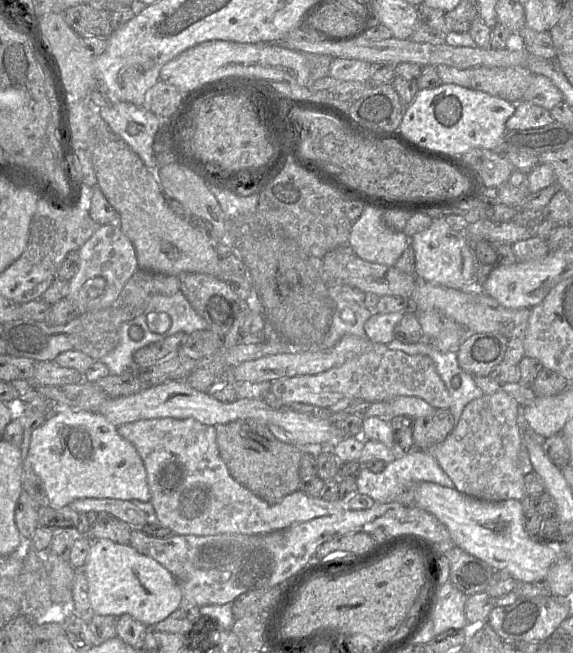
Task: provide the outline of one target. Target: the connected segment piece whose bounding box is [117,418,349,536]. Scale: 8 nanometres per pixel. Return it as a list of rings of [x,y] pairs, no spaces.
[[[195,419],[139,420],[118,426],[117,432],[133,444],[143,461],[152,495],[150,502],[155,510],[154,519],[171,529],[176,535],[268,534],[287,528],[294,523],[309,521],[349,509],[338,501],[326,501],[320,497],[311,497],[301,490],[285,496],[277,504],[267,503],[232,477],[220,456],[215,427],[202,424]]]

